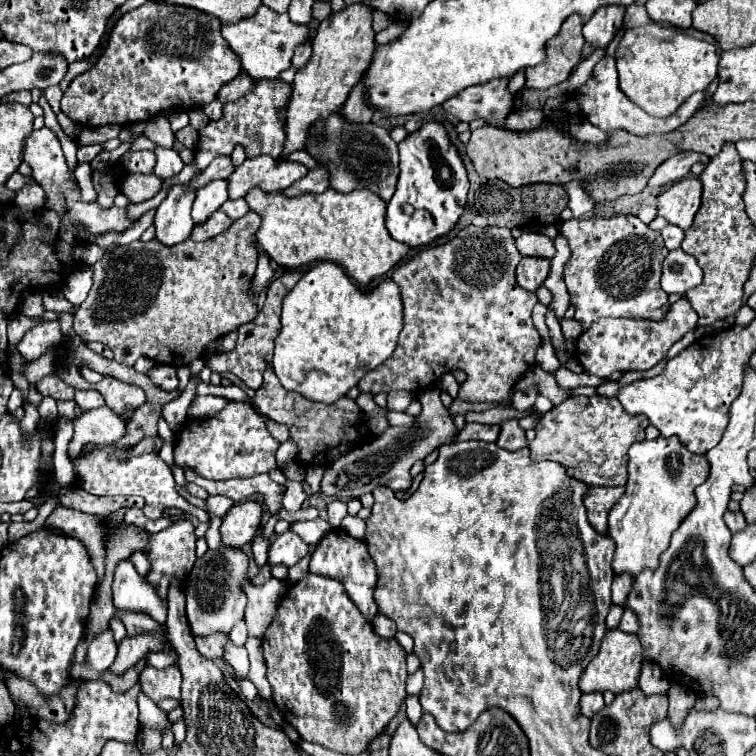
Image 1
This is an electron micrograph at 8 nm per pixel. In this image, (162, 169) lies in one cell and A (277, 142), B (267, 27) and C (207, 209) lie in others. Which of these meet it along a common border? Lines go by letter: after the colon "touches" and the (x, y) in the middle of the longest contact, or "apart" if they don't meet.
A: touches (176, 174)
B: apart
C: apart

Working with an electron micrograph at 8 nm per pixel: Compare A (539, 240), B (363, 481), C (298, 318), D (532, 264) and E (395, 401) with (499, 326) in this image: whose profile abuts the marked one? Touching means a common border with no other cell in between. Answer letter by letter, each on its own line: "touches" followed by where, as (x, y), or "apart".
A: touches (518, 248)
B: touches (426, 387)
C: touches (399, 333)
D: touches (518, 282)
E: touches (403, 390)

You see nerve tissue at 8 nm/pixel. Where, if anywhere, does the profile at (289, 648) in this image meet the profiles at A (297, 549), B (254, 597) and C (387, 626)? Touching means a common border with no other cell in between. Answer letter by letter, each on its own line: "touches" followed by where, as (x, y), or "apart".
A: apart
B: touches (275, 611)
C: touches (378, 633)

